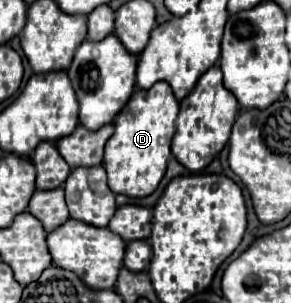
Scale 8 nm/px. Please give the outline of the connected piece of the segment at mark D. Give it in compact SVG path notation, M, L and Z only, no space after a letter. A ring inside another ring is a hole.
M158 81L148 91L138 89L132 93L130 101L118 113L114 121L114 135L106 143L104 169L108 173L108 187L114 193L128 197L146 197L156 191L160 179L166 173L166 163L170 157L170 141L176 133L178 101L172 95L168 83Z

